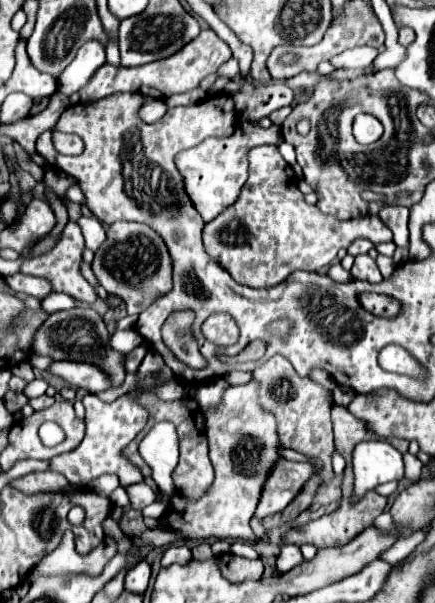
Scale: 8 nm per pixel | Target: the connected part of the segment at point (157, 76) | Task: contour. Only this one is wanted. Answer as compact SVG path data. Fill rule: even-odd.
M203 29L191 43L187 43L179 53L175 53L175 55L171 55L167 59L161 59L161 61L155 61L155 63L147 63L143 67L131 67L131 69L113 67L113 65L105 63L93 75L89 85L85 85L79 91L79 97L81 97L81 103L93 103L93 101L99 101L99 99L103 99L107 95L129 91L129 93L141 93L141 95L151 95L155 99L163 99L167 95L183 93L183 91L199 87L199 83L207 75L213 75L219 69L219 65L225 63L229 57L231 57L229 45L223 39L219 39L215 35L215 31Z

